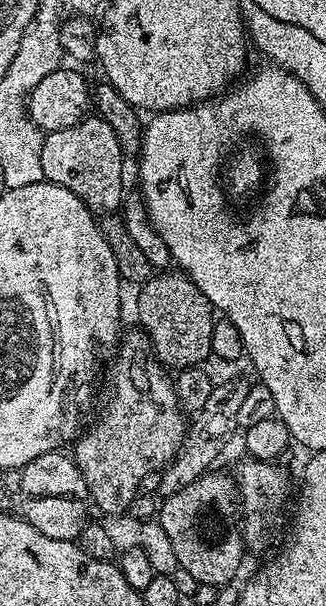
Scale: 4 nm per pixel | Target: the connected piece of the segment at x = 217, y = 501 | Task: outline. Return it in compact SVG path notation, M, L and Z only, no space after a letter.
M214 473L201 474L188 488L180 488L180 492L162 499L156 521L164 528L176 551L181 573L195 578L195 583L219 587L231 585L242 566L244 530L240 525L235 479Z

